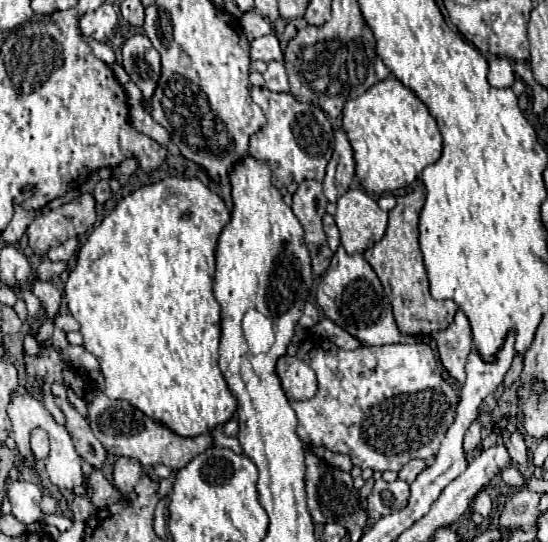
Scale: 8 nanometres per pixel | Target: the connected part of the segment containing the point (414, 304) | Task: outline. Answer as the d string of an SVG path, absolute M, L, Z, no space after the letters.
M417 185L411 193L397 199L397 205L388 213L388 226L385 237L363 255L381 279L385 293L391 301L397 327L403 335L433 333L449 327L455 317L457 305L453 301L437 301L429 295L429 281L423 265L423 255L419 249L419 213L425 203L425 189Z

